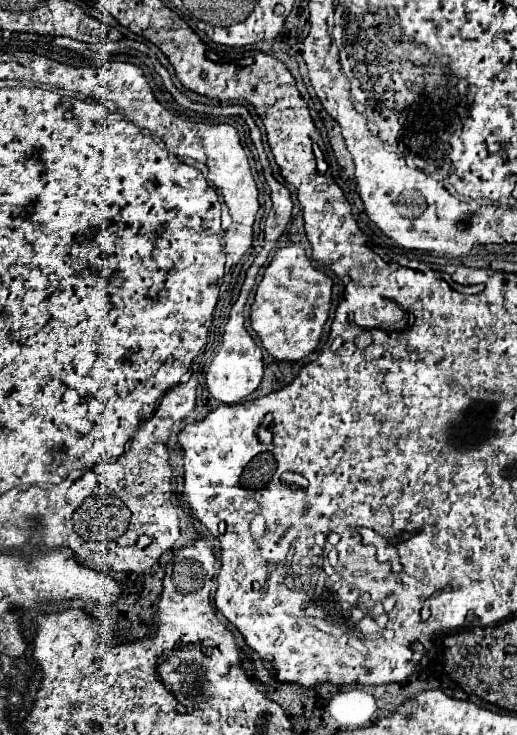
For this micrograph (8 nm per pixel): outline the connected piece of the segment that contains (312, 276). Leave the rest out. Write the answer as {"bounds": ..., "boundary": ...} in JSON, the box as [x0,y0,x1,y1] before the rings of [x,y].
{"bounds":[250,243,332,361],"boundary":[[[292,243],[276,251],[256,289],[250,307],[250,325],[262,341],[262,347],[276,361],[302,361],[320,343],[324,323],[330,311],[332,279],[316,269],[306,249]]]}

